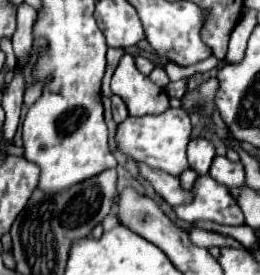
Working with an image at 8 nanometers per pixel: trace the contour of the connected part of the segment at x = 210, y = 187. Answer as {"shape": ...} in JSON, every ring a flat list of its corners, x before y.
{"shape":[[196,180,194,186,194,202,188,206,176,206,174,208,180,220,186,222,198,222,198,220,210,220,216,224,228,224,228,226,240,226,244,224,244,214,236,200,232,198,230,190,216,180]]}

